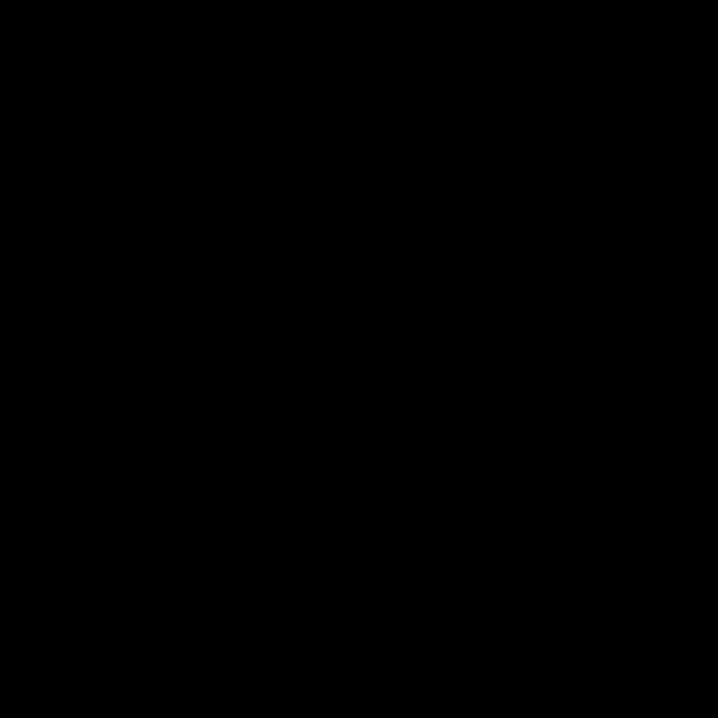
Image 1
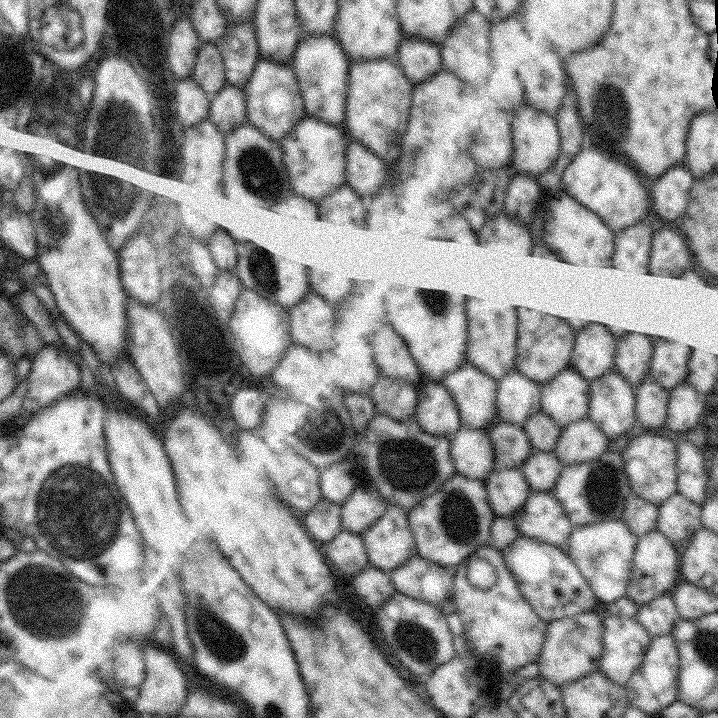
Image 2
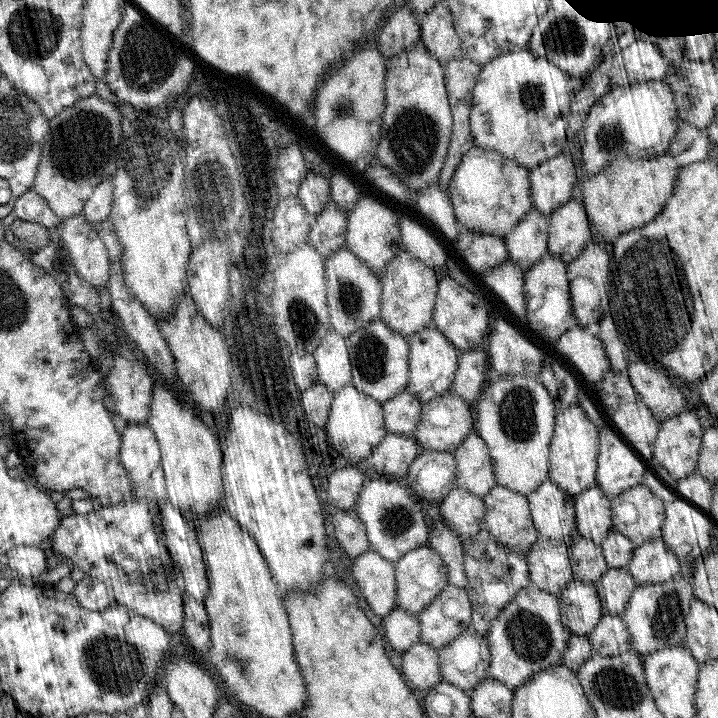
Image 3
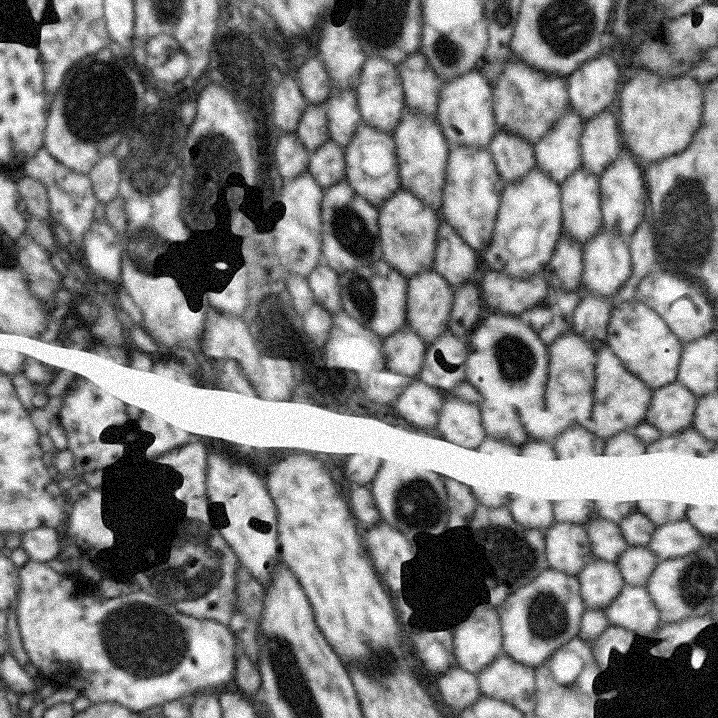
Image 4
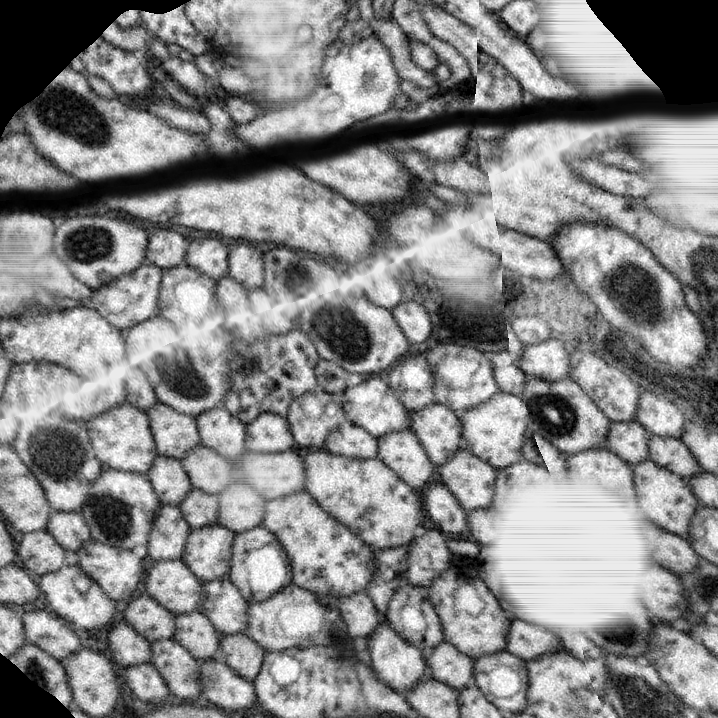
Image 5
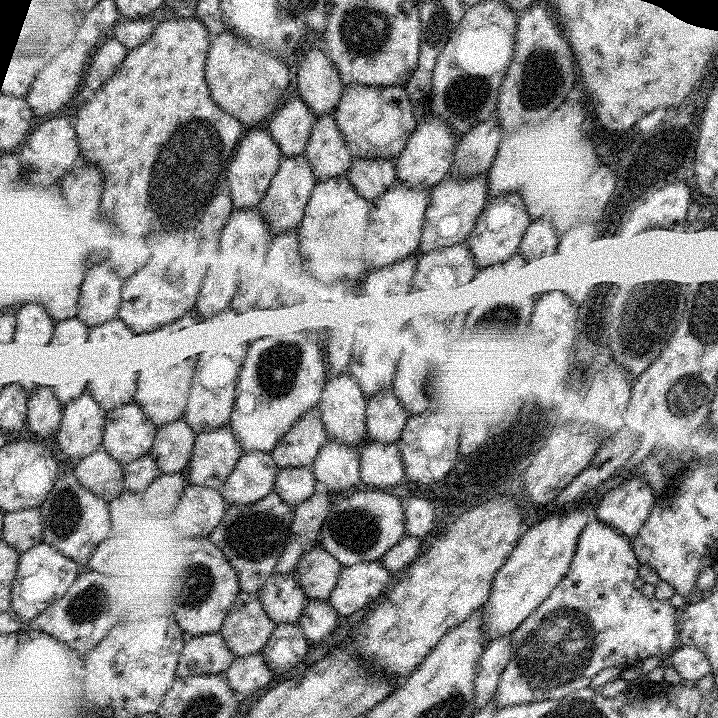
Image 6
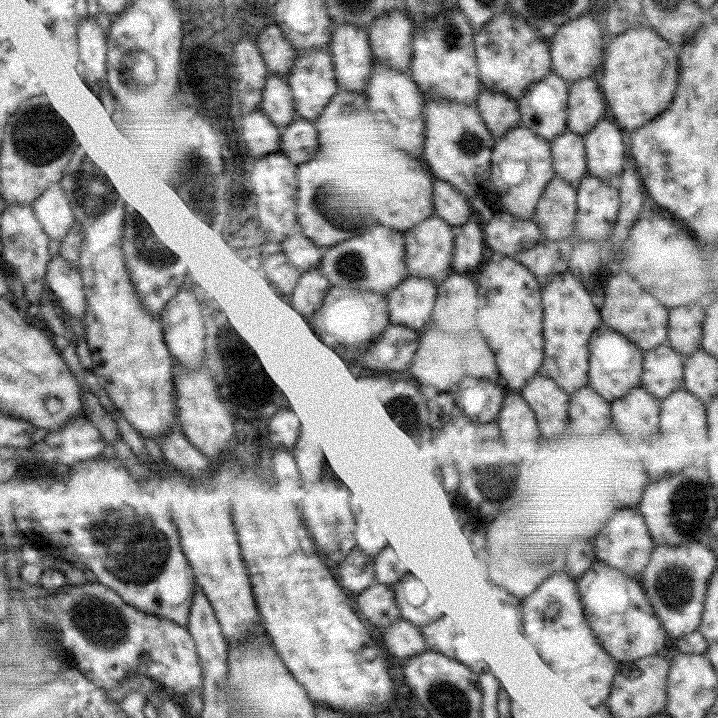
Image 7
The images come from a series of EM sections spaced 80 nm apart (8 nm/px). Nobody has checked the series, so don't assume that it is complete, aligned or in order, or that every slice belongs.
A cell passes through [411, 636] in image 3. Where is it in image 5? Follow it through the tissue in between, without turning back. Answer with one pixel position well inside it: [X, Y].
[245, 263]

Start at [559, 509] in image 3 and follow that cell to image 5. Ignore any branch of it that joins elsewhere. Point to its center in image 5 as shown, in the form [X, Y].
[271, 474]

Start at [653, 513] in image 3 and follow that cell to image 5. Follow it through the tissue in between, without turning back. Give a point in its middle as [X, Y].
[207, 552]

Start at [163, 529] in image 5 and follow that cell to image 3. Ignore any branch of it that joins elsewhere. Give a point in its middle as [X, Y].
[652, 563]

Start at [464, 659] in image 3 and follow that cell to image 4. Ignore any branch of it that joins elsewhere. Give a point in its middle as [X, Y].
[477, 641]

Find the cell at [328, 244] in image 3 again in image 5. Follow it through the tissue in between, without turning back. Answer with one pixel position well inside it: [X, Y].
[629, 440]

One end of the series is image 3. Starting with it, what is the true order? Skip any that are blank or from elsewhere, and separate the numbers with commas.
3, 6, 4, 2, 7, 5

